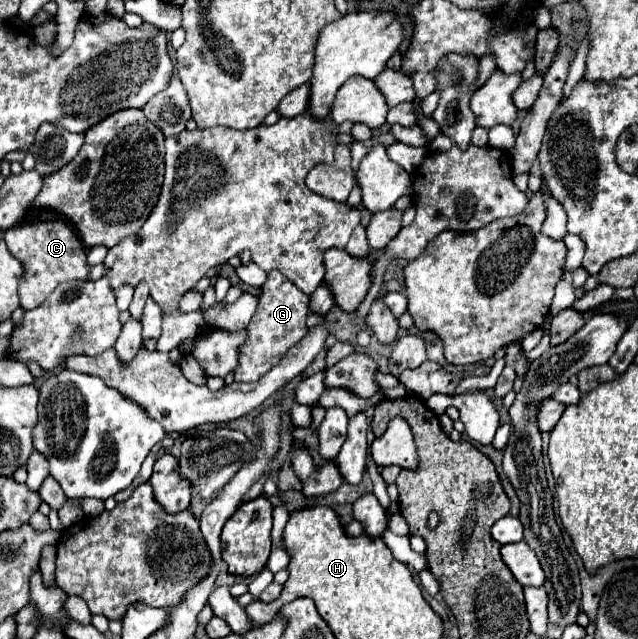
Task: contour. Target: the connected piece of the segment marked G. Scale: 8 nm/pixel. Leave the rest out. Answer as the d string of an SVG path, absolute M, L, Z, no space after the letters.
M278 269L268 273L264 283L264 293L258 303L258 309L248 325L246 341L238 349L238 367L234 371L236 381L248 383L258 381L268 369L278 365L278 361L286 355L286 351L296 345L306 335L306 317L308 317L308 301L310 297L302 293L290 279L286 279Z

